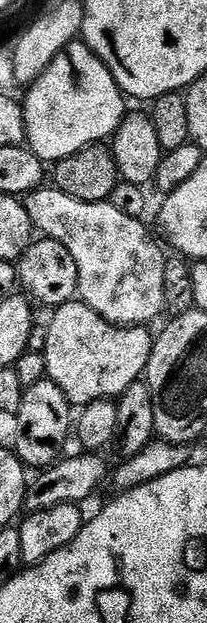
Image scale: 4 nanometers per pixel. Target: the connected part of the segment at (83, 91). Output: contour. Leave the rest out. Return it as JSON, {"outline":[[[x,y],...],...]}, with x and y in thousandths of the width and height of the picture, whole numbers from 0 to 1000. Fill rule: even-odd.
{"outline":[[[362,64],[319,72],[314,80],[232,103],[232,109],[164,132],[140,133],[116,159],[126,188],[126,228],[208,263],[256,263],[386,244],[415,234],[464,234],[546,223],[580,205],[589,191],[618,181],[614,159],[560,135],[531,111],[507,106],[411,66]]]}

